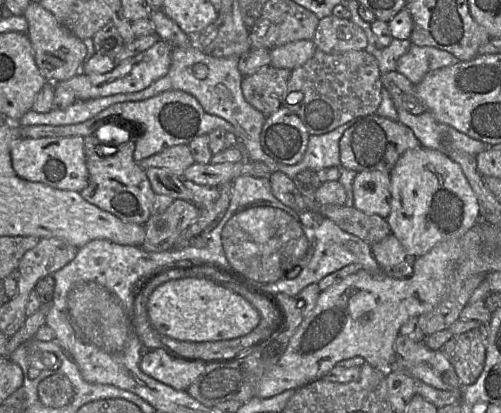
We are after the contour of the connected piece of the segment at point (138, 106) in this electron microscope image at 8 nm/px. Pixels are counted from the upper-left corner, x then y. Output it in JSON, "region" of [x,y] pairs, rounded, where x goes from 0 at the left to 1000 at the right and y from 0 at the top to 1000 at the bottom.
{"region":[[[337,218],[303,237],[283,245],[261,245],[228,252],[218,257],[210,266],[202,269],[182,288],[156,300],[106,305],[106,303],[60,303],[40,305],[42,334],[80,334],[80,332],[136,332],[136,329],[176,329],[188,322],[194,329],[194,315],[216,298],[232,298],[234,303],[248,305],[250,315],[261,317],[265,329],[265,344],[269,346],[269,361],[265,368],[265,383],[275,395],[289,383],[295,383],[307,373],[313,373],[329,358],[343,356],[359,349],[375,349],[387,334],[417,324],[429,312],[447,312],[455,322],[469,322],[471,315],[461,298],[449,288],[431,278],[415,276],[401,259],[397,247],[383,230],[361,218]]]}

